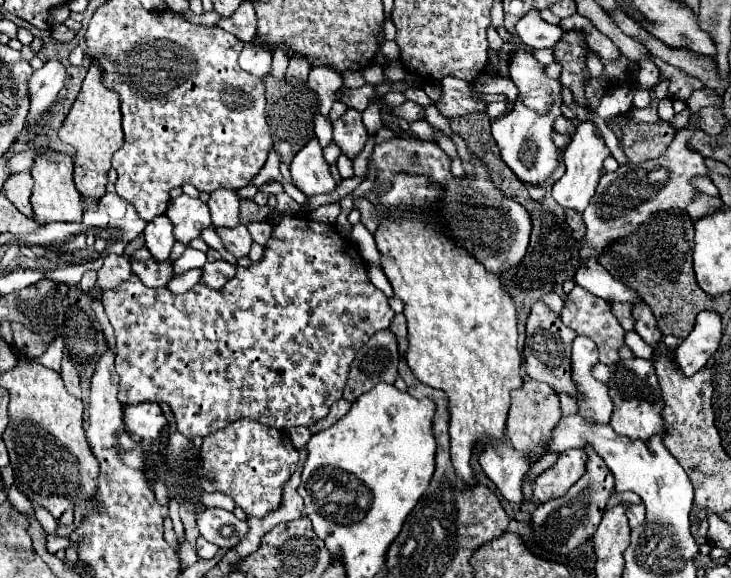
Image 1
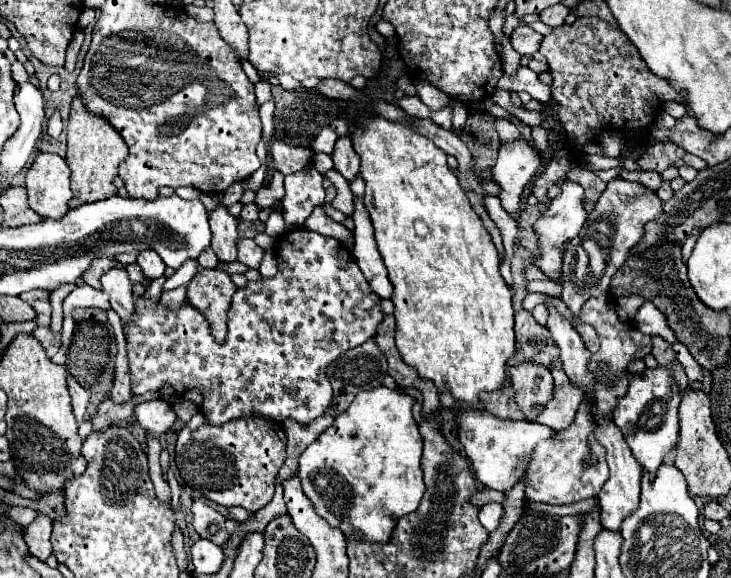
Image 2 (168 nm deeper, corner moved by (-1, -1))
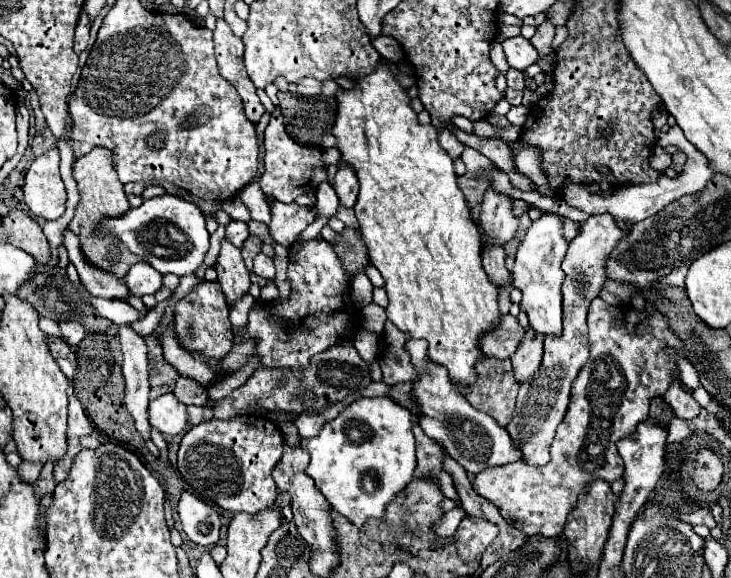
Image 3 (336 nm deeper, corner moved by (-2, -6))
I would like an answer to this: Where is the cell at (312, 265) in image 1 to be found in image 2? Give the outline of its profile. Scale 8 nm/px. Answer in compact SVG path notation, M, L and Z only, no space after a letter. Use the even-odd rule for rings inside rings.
M293 230L283 238L277 254L277 276L249 282L247 288L235 292L227 312L229 334L221 344L213 340L209 324L189 304L183 304L179 310L167 310L161 304L153 306L143 296L135 300L137 312L125 328L133 394L155 392L161 384L171 384L179 396L197 404L207 422L215 426L251 414L277 422L293 418L299 424L309 424L317 416L323 416L333 396L325 368L341 352L375 336L377 326L383 320L381 298L373 294L355 264L355 258L339 240L311 230Z

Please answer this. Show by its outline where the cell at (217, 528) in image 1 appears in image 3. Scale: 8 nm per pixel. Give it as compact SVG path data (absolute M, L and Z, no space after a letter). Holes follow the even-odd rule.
M184 491L178 501L178 515L188 539L202 547L212 547L220 539L220 515L218 511L198 499L194 493Z

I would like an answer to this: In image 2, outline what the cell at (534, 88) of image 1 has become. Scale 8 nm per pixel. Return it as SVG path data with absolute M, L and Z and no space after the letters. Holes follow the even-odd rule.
M519 138L511 144L503 144L499 158L493 166L493 182L499 186L499 202L503 210L517 220L521 212L521 194L531 178L541 170L541 156L535 154L533 144Z

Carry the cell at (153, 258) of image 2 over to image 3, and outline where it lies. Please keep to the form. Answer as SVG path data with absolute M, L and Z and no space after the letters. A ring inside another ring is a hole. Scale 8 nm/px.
M140 261L130 267L124 281L130 285L130 293L136 297L156 293L162 287L162 275L150 267L150 263Z

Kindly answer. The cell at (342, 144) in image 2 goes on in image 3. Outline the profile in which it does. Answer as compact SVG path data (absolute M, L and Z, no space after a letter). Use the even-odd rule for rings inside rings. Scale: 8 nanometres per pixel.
M342 161L342 165L338 165L338 171L336 171L334 181L336 181L336 183L334 183L334 191L336 191L338 199L340 199L340 203L342 203L344 207L354 207L356 197L358 197L358 187L360 187L360 183L358 183L356 173L350 169L350 165L346 165L346 163Z

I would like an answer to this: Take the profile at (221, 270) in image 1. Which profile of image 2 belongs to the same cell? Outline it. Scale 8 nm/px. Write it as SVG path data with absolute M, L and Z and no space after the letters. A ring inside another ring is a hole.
M219 268L199 270L187 286L187 302L195 310L201 310L217 342L225 340L225 334L227 334L225 312L229 310L229 302L233 294L235 294L235 286L229 274Z

